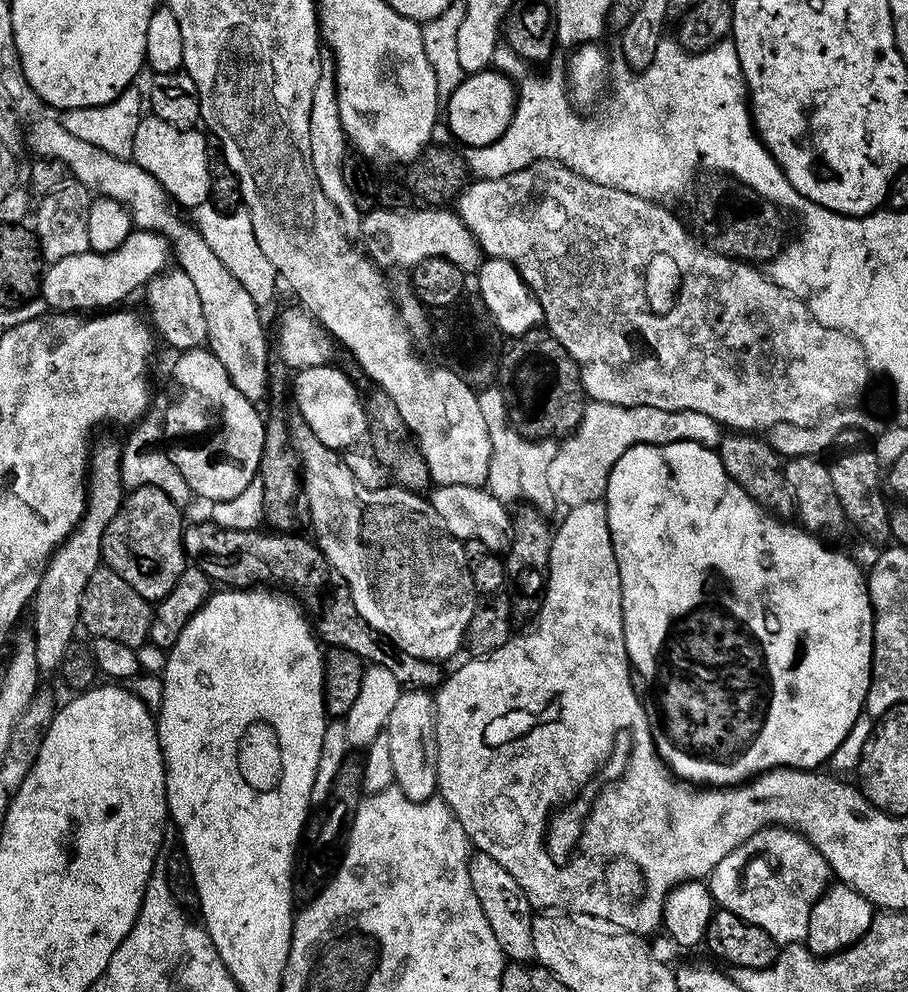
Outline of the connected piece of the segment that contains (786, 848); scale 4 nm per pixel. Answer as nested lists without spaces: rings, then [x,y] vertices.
[[[773,826],[758,834],[758,840],[758,844],[774,844],[768,850],[774,852],[774,862],[778,865],[776,872],[757,888],[744,888],[740,886],[744,876],[738,872],[740,854],[731,852],[718,862],[707,879],[713,901],[748,924],[766,930],[778,946],[801,943],[808,936],[810,910],[828,887],[831,868],[816,848],[799,833]]]

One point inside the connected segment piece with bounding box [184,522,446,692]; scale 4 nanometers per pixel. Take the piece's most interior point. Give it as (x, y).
(241, 560)

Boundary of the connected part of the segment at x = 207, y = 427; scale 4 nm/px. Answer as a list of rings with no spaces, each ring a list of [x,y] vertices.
[[[207,347],[181,351],[178,358],[176,384],[180,387],[180,393],[169,406],[168,412],[163,413],[166,444],[171,451],[174,466],[178,466],[193,497],[201,496],[207,502],[236,498],[258,476],[264,450],[265,417],[260,417],[256,409],[259,407],[247,400],[238,386],[234,386],[226,366],[222,366],[222,362]]]

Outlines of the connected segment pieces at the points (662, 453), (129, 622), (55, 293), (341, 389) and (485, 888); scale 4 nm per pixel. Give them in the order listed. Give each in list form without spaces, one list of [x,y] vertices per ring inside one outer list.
[[[674,442],[640,444],[632,448],[620,459],[611,475],[606,507],[620,571],[628,662],[646,678],[651,695],[656,698],[656,705],[650,708],[652,741],[673,777],[696,786],[727,788],[781,766],[827,765],[836,747],[844,740],[844,733],[851,730],[853,722],[862,714],[862,702],[868,693],[870,601],[867,587],[862,586],[859,566],[852,564],[848,556],[836,556],[832,548],[820,548],[819,542],[812,540],[811,531],[795,532],[788,522],[772,524],[773,517],[725,476],[717,453],[701,444]]]
[[[101,566],[90,574],[90,582],[86,582],[86,590],[82,590],[80,603],[79,627],[89,632],[92,638],[110,638],[126,647],[137,650],[149,643],[152,634],[153,605],[130,582],[122,582],[114,570]]]
[[[134,230],[124,240],[124,244],[112,252],[87,251],[53,261],[41,277],[40,296],[49,309],[58,312],[92,312],[115,307],[132,292],[145,287],[153,277],[164,272],[172,256],[171,245],[157,232]]]
[[[334,364],[314,366],[297,371],[294,380],[294,400],[300,410],[299,415],[310,426],[317,438],[332,449],[348,450],[356,442],[367,437],[368,420],[362,393],[351,378]]]
[[[485,852],[469,855],[468,865],[470,886],[474,886],[478,906],[482,906],[482,914],[486,914],[486,922],[490,922],[490,930],[494,930],[494,938],[498,938],[498,946],[502,946],[505,957],[512,962],[531,961],[536,954],[532,933],[534,909],[522,886],[518,886],[513,876],[503,866],[498,866],[498,862],[494,862],[494,858],[490,858],[490,854]]]

